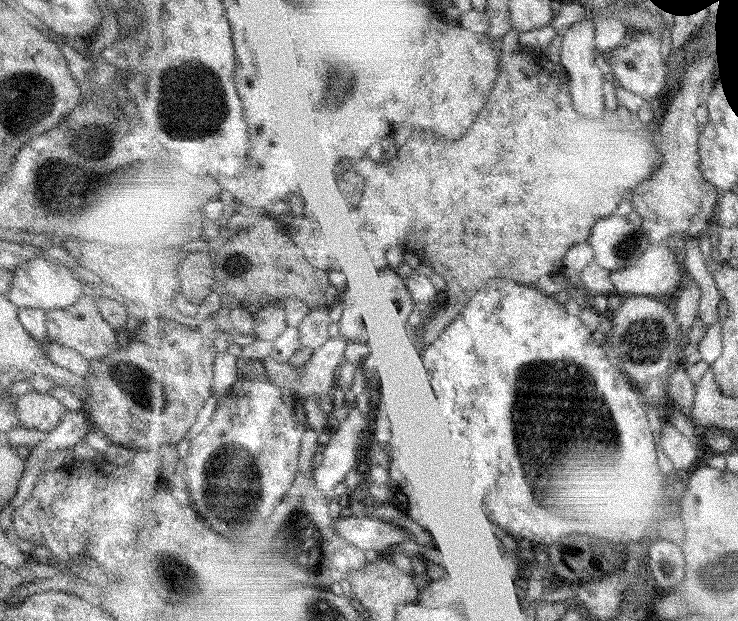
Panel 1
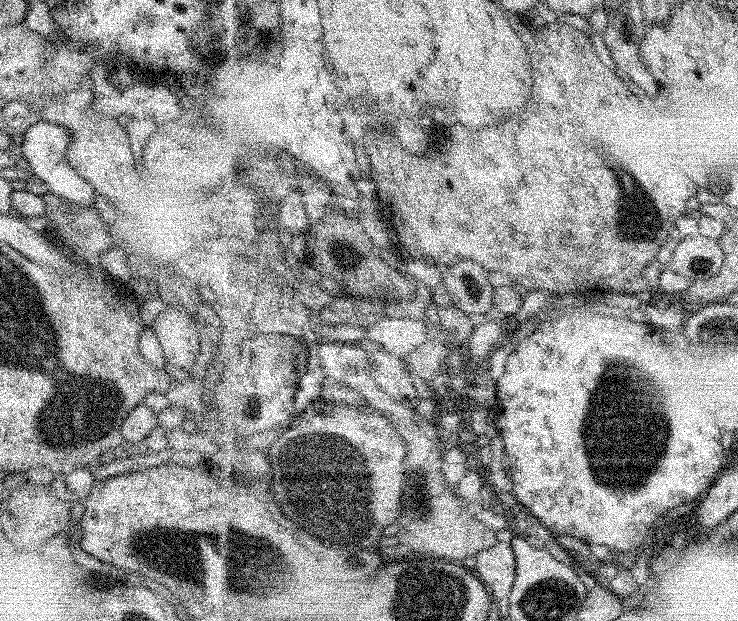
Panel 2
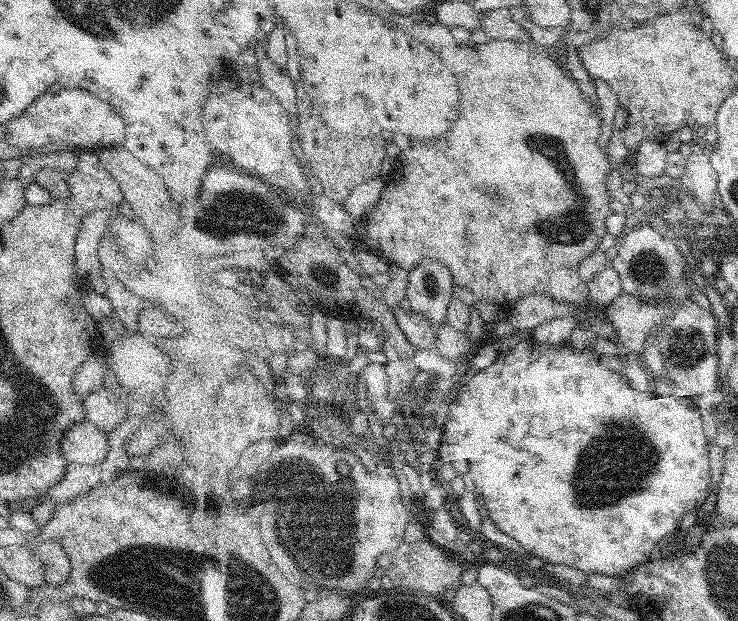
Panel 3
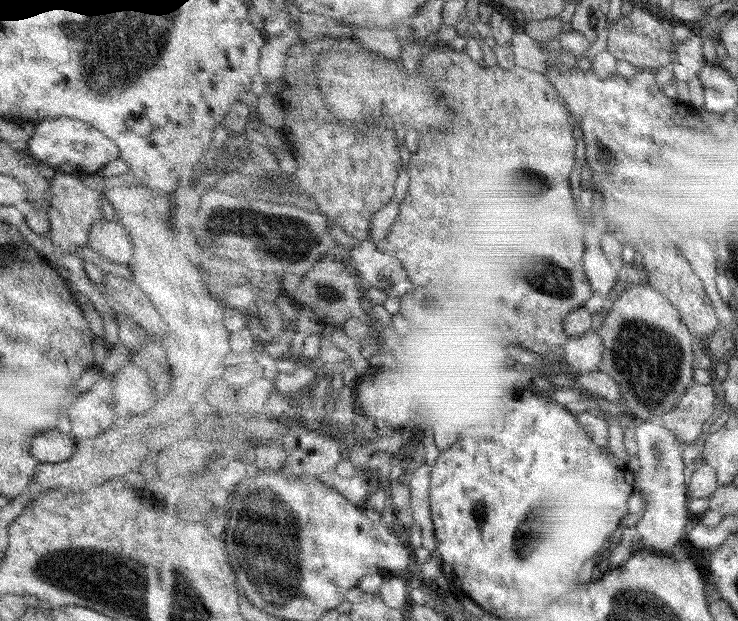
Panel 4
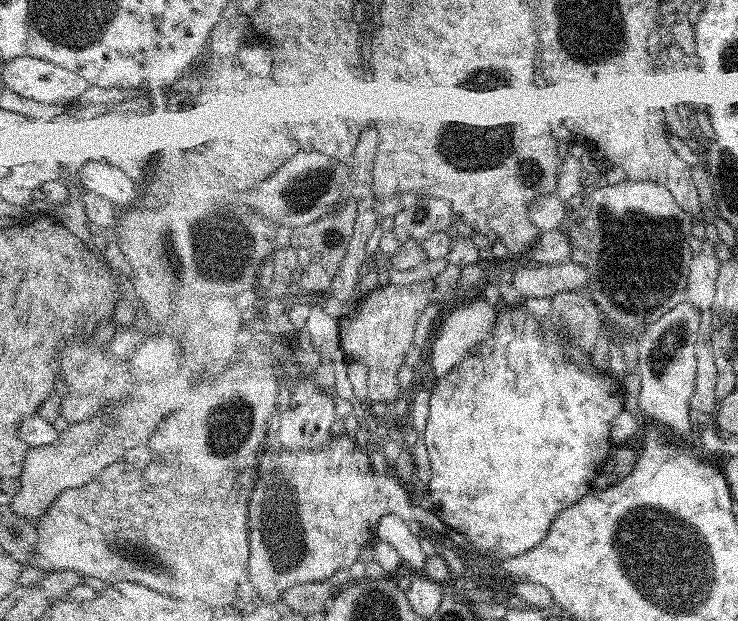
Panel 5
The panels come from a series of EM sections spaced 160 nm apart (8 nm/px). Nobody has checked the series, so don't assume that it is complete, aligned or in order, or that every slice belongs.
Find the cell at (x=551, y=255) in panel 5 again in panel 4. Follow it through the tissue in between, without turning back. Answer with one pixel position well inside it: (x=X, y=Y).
(x=588, y=354)

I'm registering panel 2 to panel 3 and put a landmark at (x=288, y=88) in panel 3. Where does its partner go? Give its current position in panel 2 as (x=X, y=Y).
(x=322, y=46)

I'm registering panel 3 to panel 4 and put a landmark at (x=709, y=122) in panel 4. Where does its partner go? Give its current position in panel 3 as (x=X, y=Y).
(x=735, y=77)

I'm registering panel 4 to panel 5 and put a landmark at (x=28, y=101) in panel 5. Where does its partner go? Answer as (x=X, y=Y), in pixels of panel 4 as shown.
(x=51, y=162)

